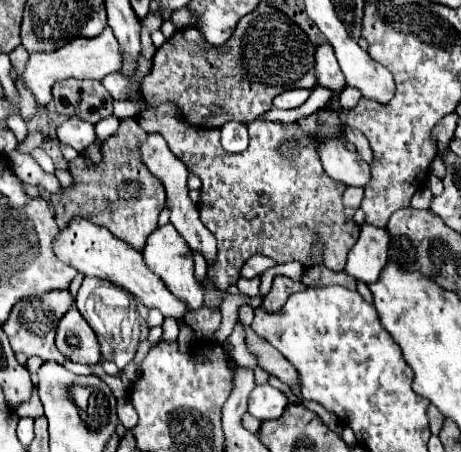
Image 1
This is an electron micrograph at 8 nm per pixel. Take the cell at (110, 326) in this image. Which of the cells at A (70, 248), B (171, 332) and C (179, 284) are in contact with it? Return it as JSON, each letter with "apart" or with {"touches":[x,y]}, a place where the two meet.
{"A":{"touches":[116,285]},"B":"apart","C":"apart"}

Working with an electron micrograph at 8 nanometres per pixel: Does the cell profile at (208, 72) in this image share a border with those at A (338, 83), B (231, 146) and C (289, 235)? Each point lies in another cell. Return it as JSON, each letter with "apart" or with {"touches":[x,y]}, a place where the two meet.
{"A":{"touches":[314,65]},"B":{"touches":[235,121]},"C":{"touches":[182,119]}}

